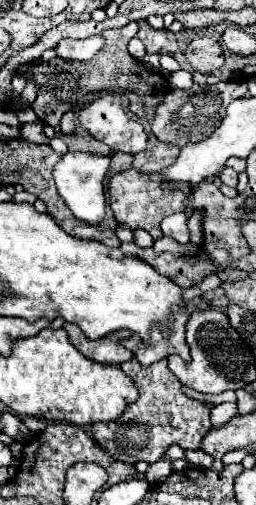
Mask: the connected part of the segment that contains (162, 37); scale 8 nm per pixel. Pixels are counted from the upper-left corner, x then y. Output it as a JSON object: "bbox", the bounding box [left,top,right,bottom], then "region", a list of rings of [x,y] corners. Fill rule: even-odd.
{"bbox":[138,21,192,65],"region":[[[138,21],[140,31],[138,31],[138,39],[146,45],[148,53],[160,53],[160,55],[170,55],[174,57],[180,65],[186,65],[186,57],[184,57],[184,49],[186,49],[186,41],[192,39],[192,31],[182,31],[182,33],[174,33],[168,29],[154,29],[148,25],[148,21]]]}

